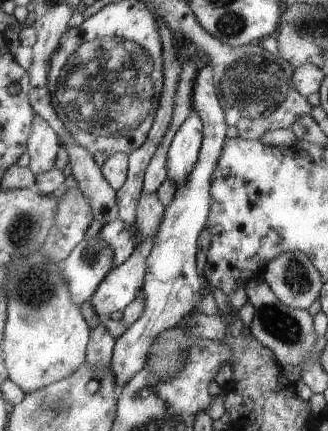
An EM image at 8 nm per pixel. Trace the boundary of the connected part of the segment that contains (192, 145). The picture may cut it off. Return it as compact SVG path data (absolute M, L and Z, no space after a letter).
M191 109L190 117L174 136L169 151L170 179L175 185L183 185L198 164L206 123L199 117L199 111Z

